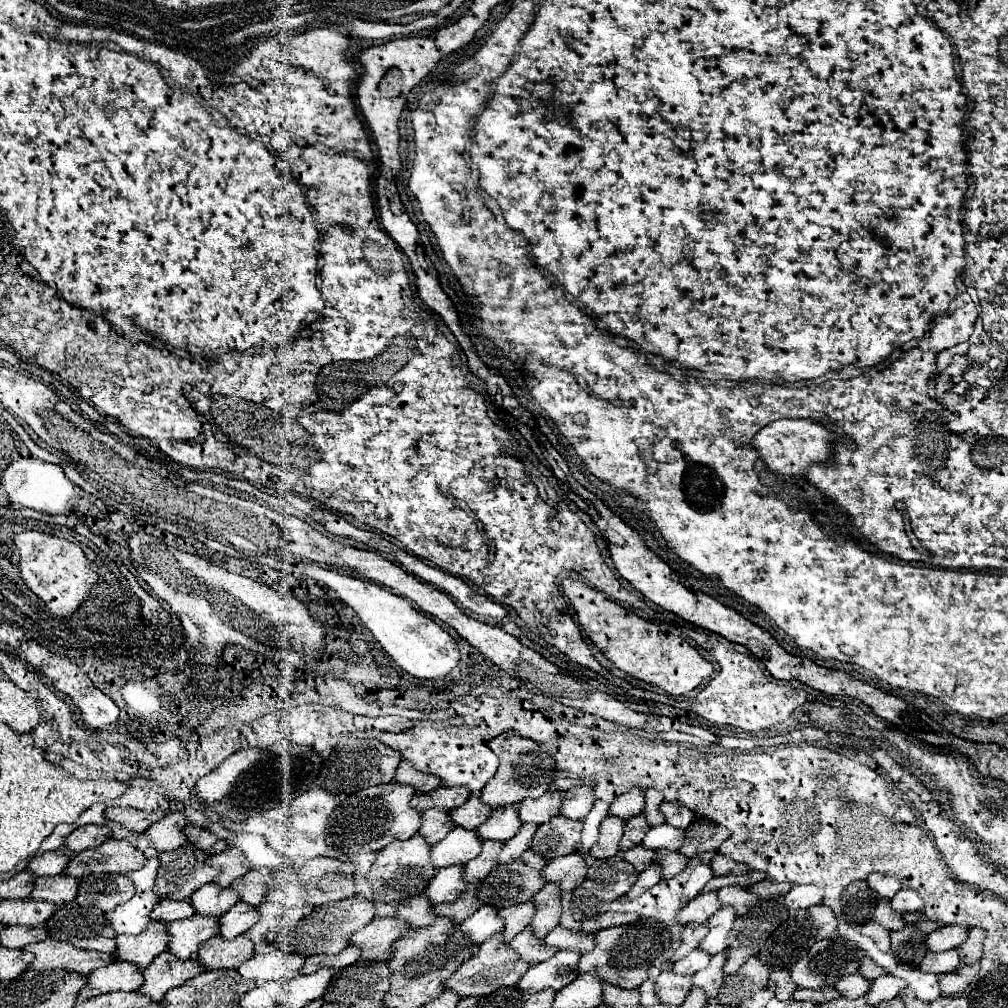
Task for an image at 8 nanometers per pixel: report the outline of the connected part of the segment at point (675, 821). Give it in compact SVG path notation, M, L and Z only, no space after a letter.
M663 802L661 804L661 812L663 812L663 816L665 816L665 822L667 824L673 824L675 828L687 828L689 824L691 824L691 820L693 820L693 812L687 808L687 806L683 806L681 802Z

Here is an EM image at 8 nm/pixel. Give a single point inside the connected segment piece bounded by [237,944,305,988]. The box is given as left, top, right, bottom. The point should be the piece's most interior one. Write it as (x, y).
(269, 963)

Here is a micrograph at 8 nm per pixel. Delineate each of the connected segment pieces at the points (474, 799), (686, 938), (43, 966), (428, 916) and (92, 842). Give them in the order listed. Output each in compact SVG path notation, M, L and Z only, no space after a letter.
M471 792L469 800L461 808L451 810L451 814L453 814L453 820L457 822L457 826L477 828L477 826L481 826L489 818L491 806L481 802L481 794L479 792Z
M687 924L687 928L685 928L685 932L683 932L683 942L681 942L681 946L679 946L679 950L675 952L675 956L671 958L671 962L673 960L681 960L681 958L685 958L691 950L695 950L699 944L701 944L701 940L707 936L707 932L709 932L709 928L707 928L707 924Z
M45 940L27 946L25 950L35 954L35 960L29 968L33 970L51 970L51 968L63 968L69 972L89 974L105 964L111 964L115 960L113 954L101 954L93 950L81 950L73 944L59 942L59 940Z
M423 894L413 896L403 900L403 904L397 910L397 916L401 920L407 920L411 924L411 928L421 928L421 926L429 926L437 916L433 914L433 904L429 902L429 898L425 898Z
M87 824L87 826L81 826L81 828L73 830L73 832L67 836L65 846L67 846L71 852L79 854L79 852L83 852L83 850L87 850L87 848L93 848L93 846L103 844L105 840L111 838L111 834L113 834L113 832L111 832L109 826Z

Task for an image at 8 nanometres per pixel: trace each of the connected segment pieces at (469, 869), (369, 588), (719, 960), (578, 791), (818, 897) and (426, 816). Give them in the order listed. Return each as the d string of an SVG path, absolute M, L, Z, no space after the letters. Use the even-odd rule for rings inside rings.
M485 840L481 854L477 858L469 860L469 864L465 864L465 882L469 882L469 884L481 882L497 866L497 858L499 858L499 852L503 850L503 846L505 846L505 842Z
M305 564L303 574L335 590L339 600L357 612L361 622L373 634L373 638L383 646L383 650L395 660L399 668L409 672L415 678L441 678L449 674L459 662L459 648L453 636L449 636L439 624L429 616L417 616L419 612L411 604L391 594L387 588L381 588L373 582L351 578L339 572L319 568L317 564Z
M719 952L719 954L711 956L709 966L703 968L701 972L693 974L693 986L703 988L709 998L715 998L717 992L719 992L719 986L721 986L723 978L725 978L725 972L723 972L725 960L727 960L727 952Z
M587 784L575 786L569 792L565 792L561 814L571 820L583 820L589 814L593 802L595 802L595 794L593 794L591 786L587 786Z
M799 884L789 890L783 904L785 908L809 908L813 904L821 904L823 892L813 884Z
M429 808L423 812L423 822L421 822L419 834L425 836L425 840L429 840L429 844L437 844L453 830L453 826L455 824L447 810Z

